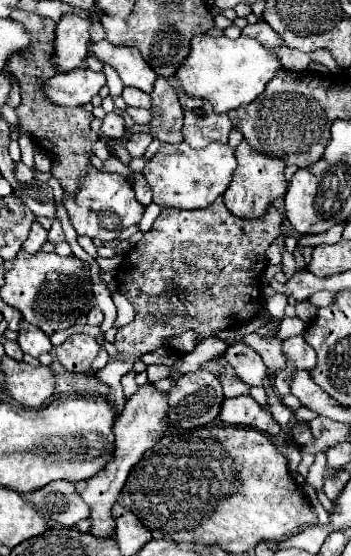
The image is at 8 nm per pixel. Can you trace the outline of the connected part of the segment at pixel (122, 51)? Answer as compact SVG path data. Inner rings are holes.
M103 39L97 43L91 41L91 51L99 61L109 63L119 73L123 85L141 89L145 93L153 91L157 75L135 47L115 47Z

